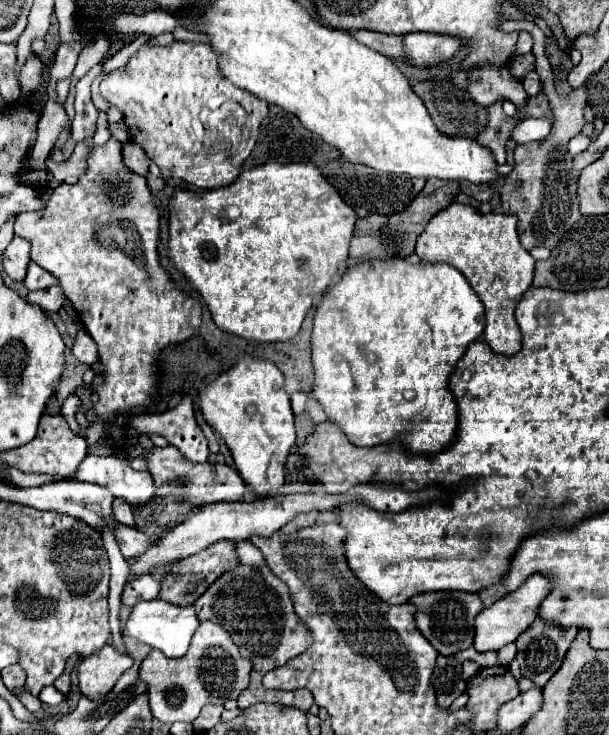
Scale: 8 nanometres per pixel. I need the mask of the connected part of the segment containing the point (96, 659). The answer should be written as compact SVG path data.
M109 643L103 645L97 653L83 657L79 663L77 677L81 693L91 701L105 697L131 665L133 659L129 655L119 655Z

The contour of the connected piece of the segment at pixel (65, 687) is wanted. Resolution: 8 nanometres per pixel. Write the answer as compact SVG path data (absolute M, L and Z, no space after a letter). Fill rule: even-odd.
M77 655L69 659L69 665L67 665L67 669L65 669L65 671L63 671L63 675L57 679L57 683L53 683L53 685L55 685L59 691L63 691L63 693L69 693L69 687L71 687L71 683L69 683L69 675L71 675L71 671L73 671L75 659L77 659Z

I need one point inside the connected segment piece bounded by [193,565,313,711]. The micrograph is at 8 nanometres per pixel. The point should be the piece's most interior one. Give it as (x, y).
(253, 605)

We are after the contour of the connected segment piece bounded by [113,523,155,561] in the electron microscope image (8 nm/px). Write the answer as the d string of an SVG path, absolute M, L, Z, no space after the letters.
M117 523L117 527L113 529L113 535L115 535L115 541L117 541L123 557L131 559L131 561L137 559L143 551L147 551L155 543L153 537L139 531L137 527L127 527L121 523Z

